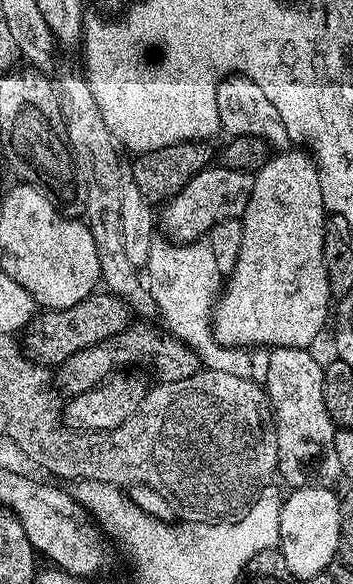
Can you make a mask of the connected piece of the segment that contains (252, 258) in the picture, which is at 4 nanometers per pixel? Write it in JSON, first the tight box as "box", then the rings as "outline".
{"box":[213,149,331,349],"outline":[[[285,149],[274,154],[253,175],[251,201],[241,216],[243,249],[233,272],[213,308],[213,337],[225,347],[246,349],[279,347],[308,348],[315,335],[327,327],[331,319],[331,296],[327,269],[323,265],[323,233],[327,212],[323,189],[317,172],[317,161],[305,149]]]}

